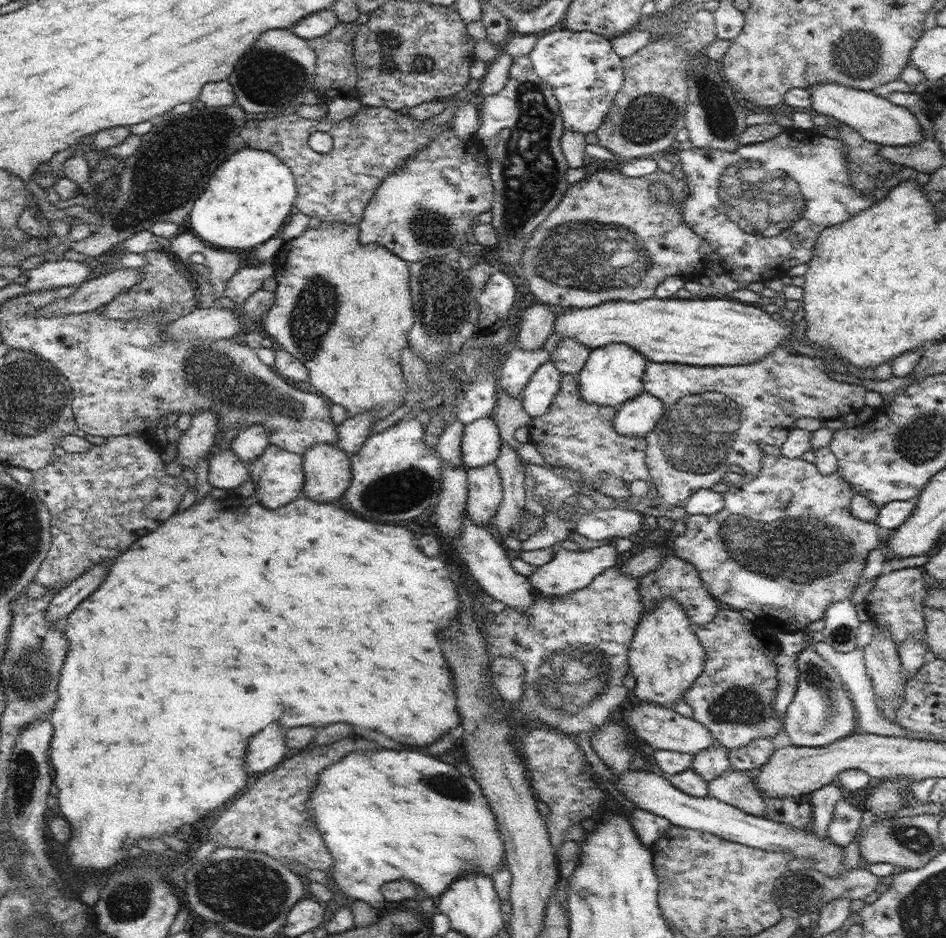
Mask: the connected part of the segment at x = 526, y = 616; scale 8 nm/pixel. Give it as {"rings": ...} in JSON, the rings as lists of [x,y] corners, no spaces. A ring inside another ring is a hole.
{"rings":[[[637,541],[633,549],[620,554],[614,566],[595,576],[584,588],[553,597],[545,597],[533,588],[535,599],[524,612],[507,606],[495,614],[494,620],[483,623],[490,642],[488,650],[494,656],[513,656],[523,666],[524,694],[519,711],[540,719],[556,731],[578,735],[598,731],[610,719],[610,714],[628,698],[629,691],[624,685],[624,678],[631,672],[628,664],[630,643],[644,614],[639,578],[627,575],[619,566],[643,547]]]}

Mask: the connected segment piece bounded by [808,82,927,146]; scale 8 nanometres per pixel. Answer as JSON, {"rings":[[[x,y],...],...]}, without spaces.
{"rings":[[[825,82],[813,84],[811,90],[811,107],[825,114],[835,124],[846,124],[857,130],[866,140],[880,145],[917,144],[925,139],[926,130],[923,130],[919,120],[906,107],[892,104],[888,97],[881,97],[872,91],[858,90],[850,86]]]}

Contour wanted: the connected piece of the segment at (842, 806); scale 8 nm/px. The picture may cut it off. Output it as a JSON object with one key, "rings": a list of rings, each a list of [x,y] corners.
{"rings":[[[844,798],[836,803],[832,820],[829,824],[829,838],[838,846],[845,847],[854,842],[857,836],[863,811],[846,802]]]}

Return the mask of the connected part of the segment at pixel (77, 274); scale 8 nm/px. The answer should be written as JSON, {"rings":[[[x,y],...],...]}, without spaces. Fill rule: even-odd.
{"rings":[[[60,258],[55,262],[44,262],[36,269],[24,271],[18,283],[24,285],[28,291],[80,286],[91,279],[91,272],[92,269],[86,262]]]}

